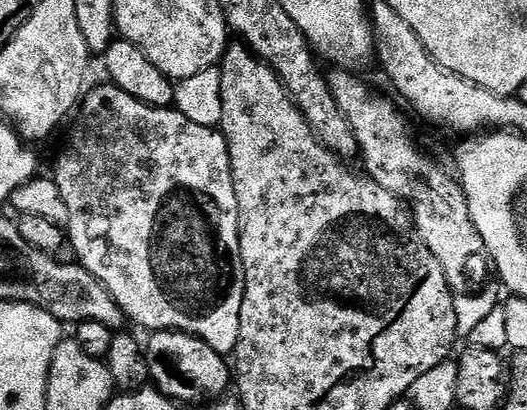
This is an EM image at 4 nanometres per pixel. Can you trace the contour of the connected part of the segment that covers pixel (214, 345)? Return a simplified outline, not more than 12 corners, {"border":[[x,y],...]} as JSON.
{"border":[[104,81],[50,171],[125,316],[240,340],[217,128]]}

